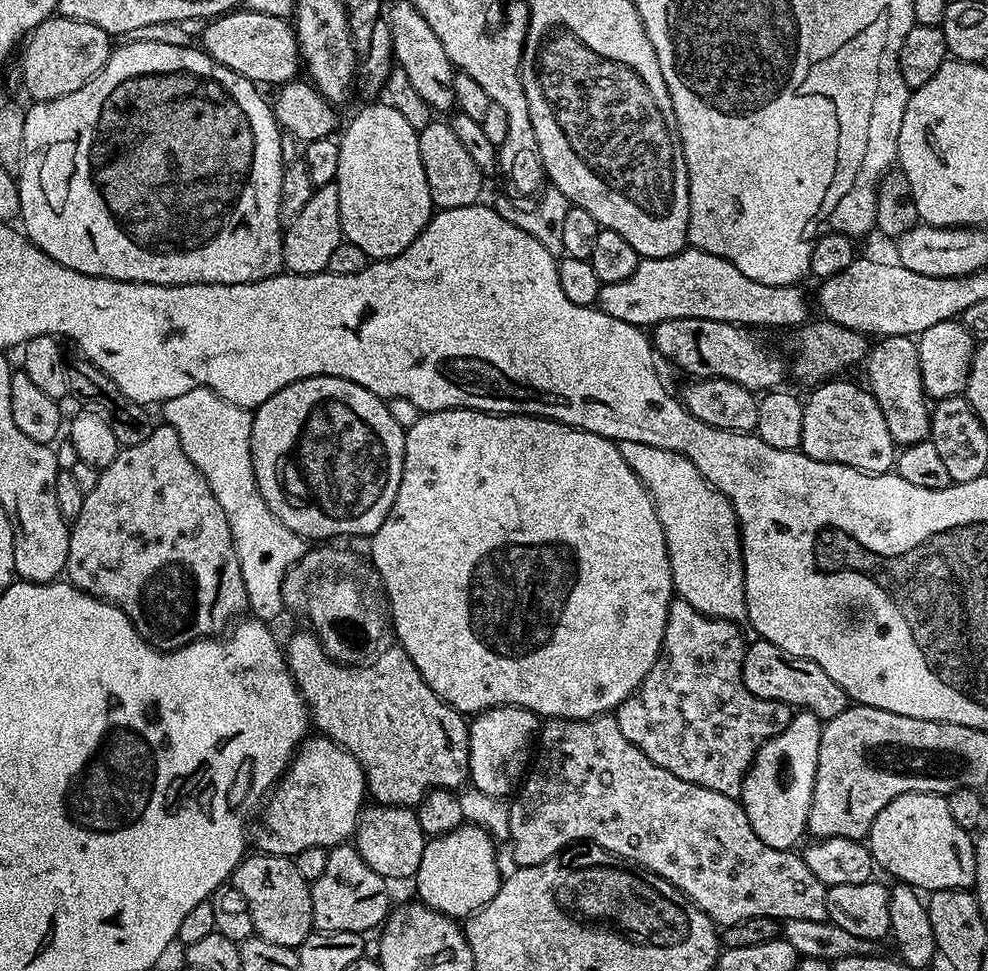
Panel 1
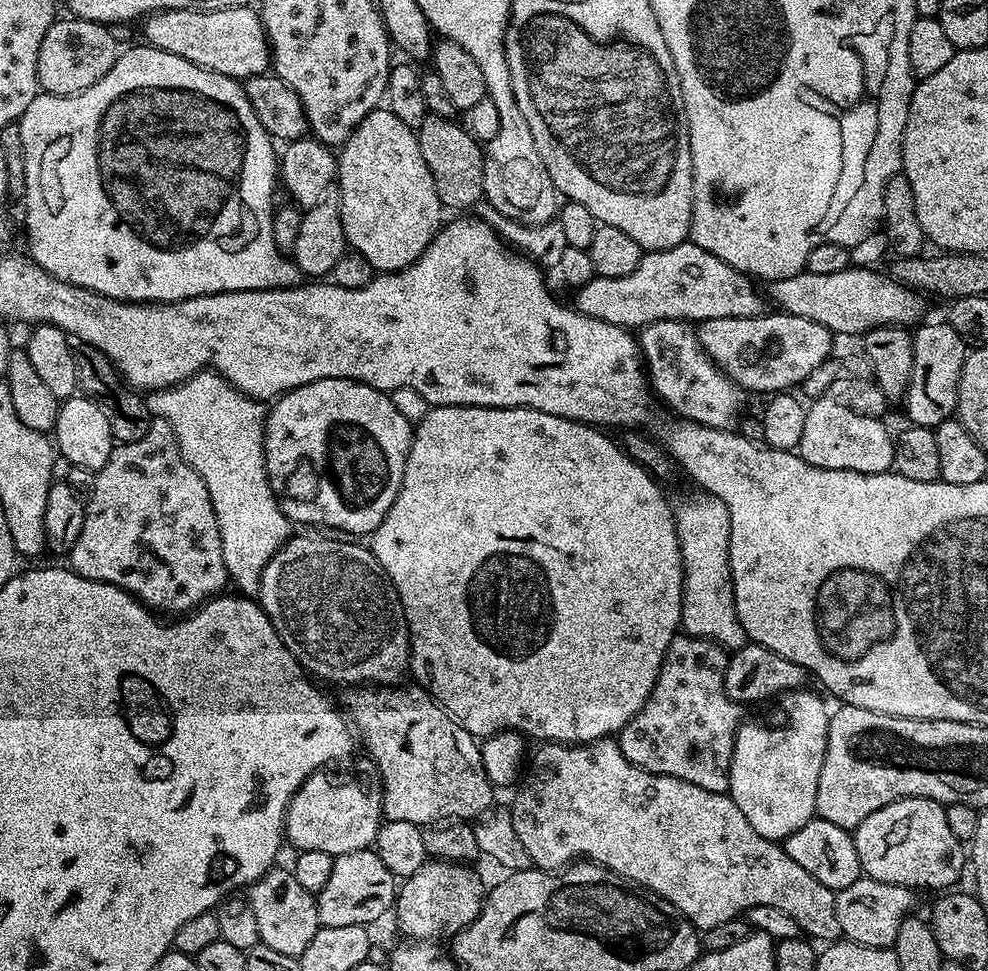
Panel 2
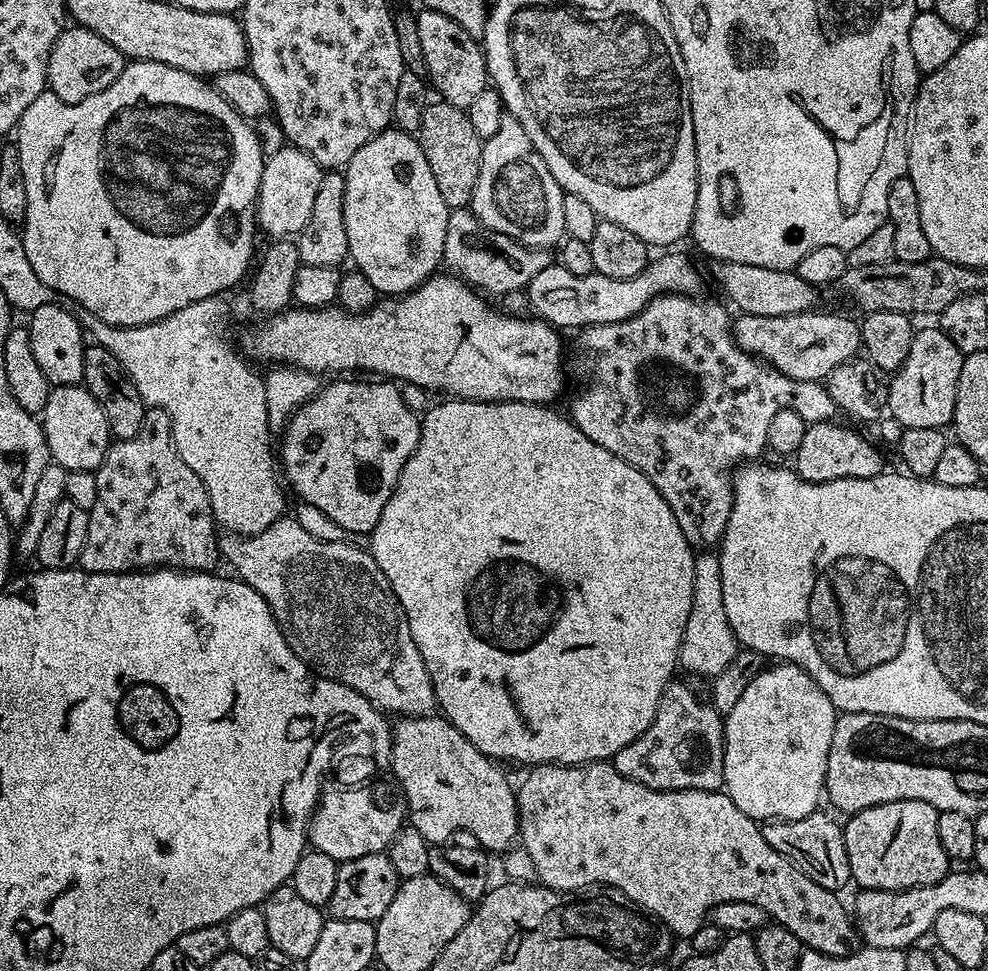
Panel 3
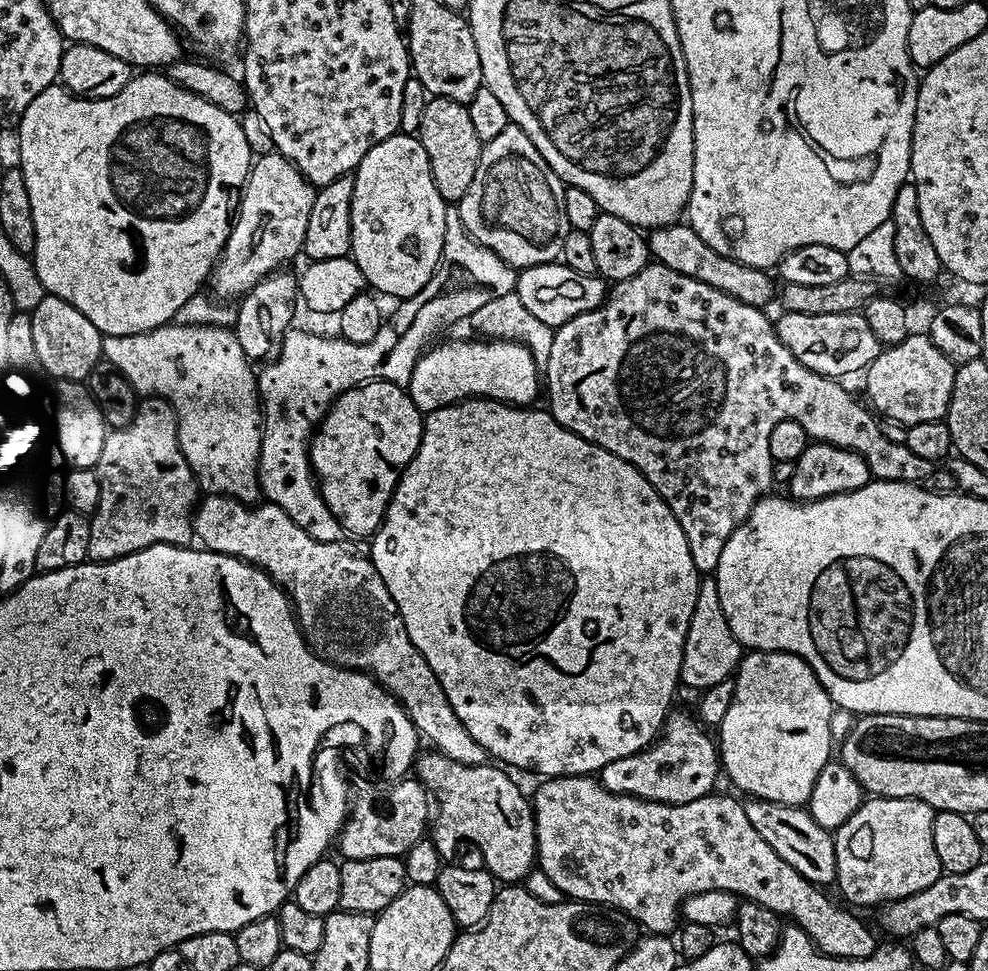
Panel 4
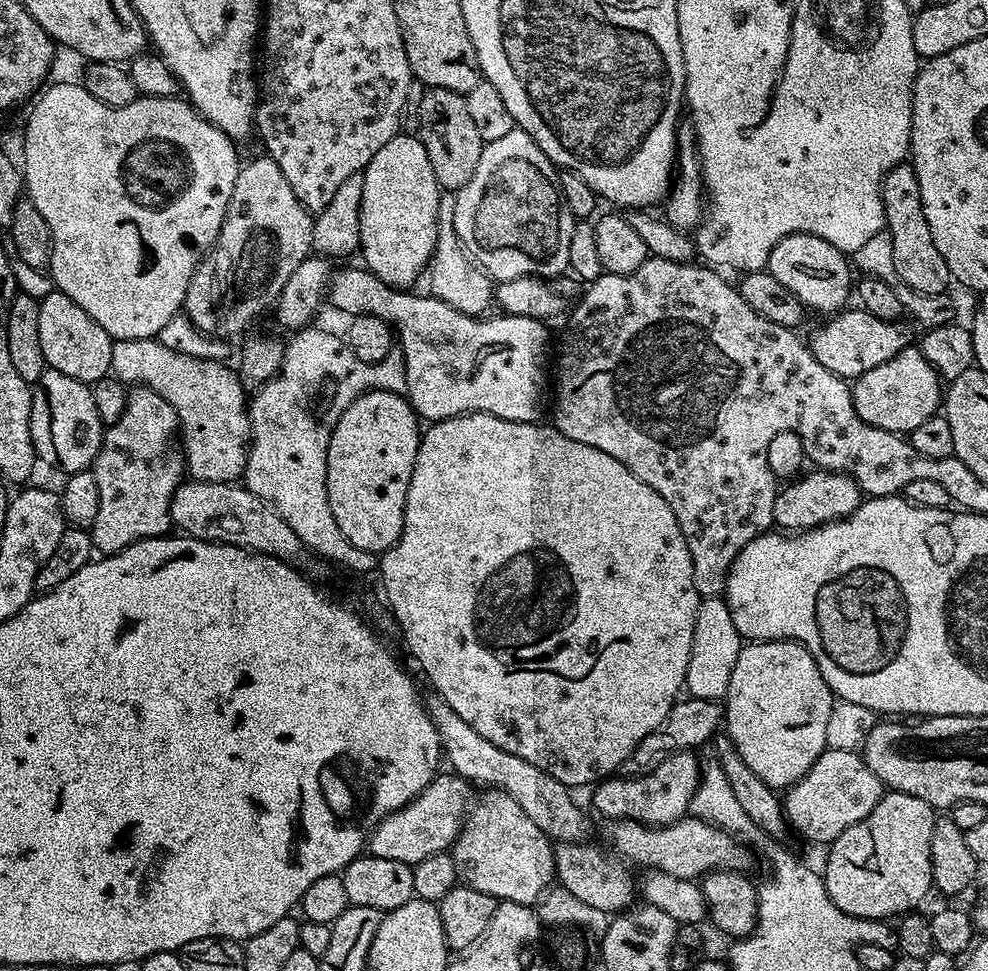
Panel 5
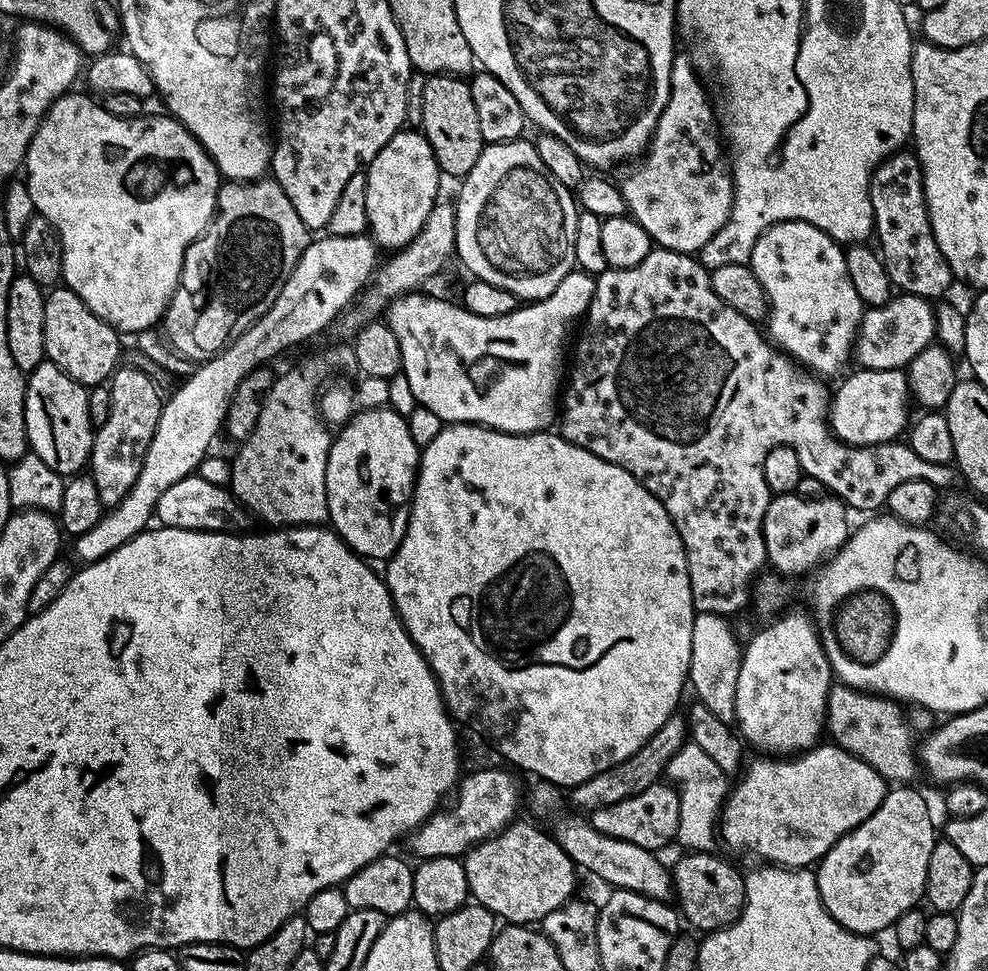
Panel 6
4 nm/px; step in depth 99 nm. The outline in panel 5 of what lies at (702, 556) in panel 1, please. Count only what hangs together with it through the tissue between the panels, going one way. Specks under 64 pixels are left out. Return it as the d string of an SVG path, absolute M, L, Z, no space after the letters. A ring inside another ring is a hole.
M720 596L703 597L698 606L698 614L694 618L692 653L686 666L684 688L687 695L703 700L723 701L727 697L730 674L734 674L734 662L738 662L741 647L742 637L738 630L734 630L728 601Z

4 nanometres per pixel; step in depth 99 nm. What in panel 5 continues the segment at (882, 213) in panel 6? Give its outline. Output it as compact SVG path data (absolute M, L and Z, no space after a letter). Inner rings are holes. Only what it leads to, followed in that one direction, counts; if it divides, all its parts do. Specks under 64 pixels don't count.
M905 162L894 166L884 176L880 187L882 206L884 207L884 227L894 242L894 270L910 290L918 290L918 294L944 294L949 291L950 277L946 261L938 254L938 246L934 246L934 237L930 235L930 226L926 226L926 214L922 210L922 190L918 190L918 174L911 163Z

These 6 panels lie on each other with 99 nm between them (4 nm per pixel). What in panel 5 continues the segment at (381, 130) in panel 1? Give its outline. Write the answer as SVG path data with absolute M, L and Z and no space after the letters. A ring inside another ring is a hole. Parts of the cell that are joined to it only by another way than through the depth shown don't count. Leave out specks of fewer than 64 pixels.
M397 134L363 170L362 208L360 210L360 246L359 255L364 255L363 267L368 268L382 282L392 288L408 290L416 279L421 279L427 269L432 251L436 245L436 223L438 210L442 207L442 189L434 178L434 170L430 170L430 158L426 158L426 146L415 135Z

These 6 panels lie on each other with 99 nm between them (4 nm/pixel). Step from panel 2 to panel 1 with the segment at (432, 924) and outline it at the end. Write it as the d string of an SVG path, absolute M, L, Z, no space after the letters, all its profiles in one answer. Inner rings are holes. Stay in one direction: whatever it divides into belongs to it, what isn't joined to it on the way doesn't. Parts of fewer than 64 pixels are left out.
M467 822L446 834L431 837L424 845L422 862L418 862L418 870L414 877L416 892L420 895L417 896L419 903L433 908L443 916L453 918L461 918L460 916L468 918L479 912L481 908L488 905L490 898L494 898L494 894L498 894L500 889L502 871L500 872L500 864L496 861L496 848L498 848L497 841L493 840L484 829Z

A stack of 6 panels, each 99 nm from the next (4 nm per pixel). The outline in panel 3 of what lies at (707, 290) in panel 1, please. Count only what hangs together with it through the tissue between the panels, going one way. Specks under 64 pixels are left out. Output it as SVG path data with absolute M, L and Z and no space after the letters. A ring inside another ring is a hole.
M668 250L665 256L653 259L634 278L606 278L597 272L585 276L570 274L558 262L553 262L542 274L537 274L528 283L526 295L539 319L551 324L557 330L576 328L583 330L592 324L609 324L634 318L654 298L659 296L700 296L703 293L704 280L696 269L696 264L680 252Z

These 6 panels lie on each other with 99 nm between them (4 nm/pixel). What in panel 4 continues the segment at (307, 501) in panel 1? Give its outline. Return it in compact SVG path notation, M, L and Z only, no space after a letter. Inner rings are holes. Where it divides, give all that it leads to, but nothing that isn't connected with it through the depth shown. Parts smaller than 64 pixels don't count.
M372 380L369 384L359 384L356 388L346 390L329 407L319 428L312 433L308 456L312 460L312 470L322 498L326 506L330 506L330 514L338 518L349 537L368 538L379 530L398 478L418 450L423 429L424 416L414 406L407 391L385 380Z

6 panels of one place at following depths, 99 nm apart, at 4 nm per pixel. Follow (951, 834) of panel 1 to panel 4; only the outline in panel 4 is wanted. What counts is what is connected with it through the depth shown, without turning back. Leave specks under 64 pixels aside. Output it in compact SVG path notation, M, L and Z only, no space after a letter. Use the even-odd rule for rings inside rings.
M878 796L875 798L865 799L863 804L858 806L858 810L854 814L850 814L850 818L841 827L835 829L836 838L836 878L835 887L840 887L840 892L849 900L847 903L852 904L876 904L875 906L883 906L890 900L901 900L910 894L918 894L922 890L926 890L926 886L933 884L938 877L942 875L942 869L938 862L938 853L934 851L934 830L932 829L932 817L934 815L933 808L926 802L921 800L911 800L910 798L886 798Z

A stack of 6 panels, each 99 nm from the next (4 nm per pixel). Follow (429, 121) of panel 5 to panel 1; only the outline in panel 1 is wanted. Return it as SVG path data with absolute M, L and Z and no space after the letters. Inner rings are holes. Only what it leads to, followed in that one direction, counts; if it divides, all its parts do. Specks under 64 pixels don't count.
M436 118L430 124L418 132L418 154L422 154L422 170L426 170L426 186L430 186L430 198L437 209L457 208L458 206L470 206L481 199L480 191L484 188L485 177L474 166L474 158L470 158L469 152L462 147L462 142L454 135L451 123Z

